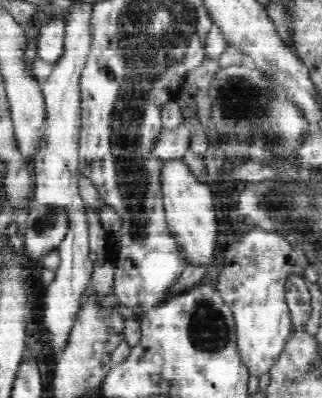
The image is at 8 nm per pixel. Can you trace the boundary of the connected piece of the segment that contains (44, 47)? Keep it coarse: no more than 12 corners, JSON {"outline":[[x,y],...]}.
{"outline":[[66,21],[40,28],[38,56],[53,64],[64,57]]}

